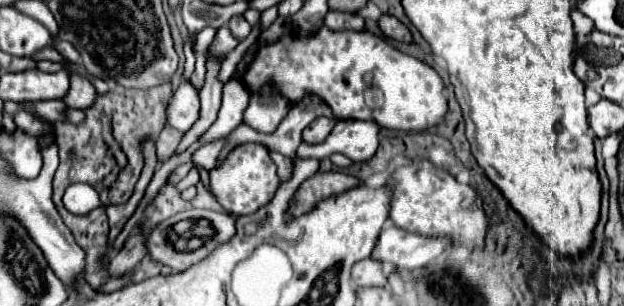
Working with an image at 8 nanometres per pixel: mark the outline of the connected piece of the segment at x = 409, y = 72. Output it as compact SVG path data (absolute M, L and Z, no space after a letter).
M321 27L309 39L299 39L293 31L281 41L259 49L255 63L251 63L251 71L243 77L243 83L249 91L257 91L263 85L275 85L293 103L315 91L321 99L325 99L337 119L369 119L395 131L427 131L441 125L447 113L447 97L443 95L445 85L437 71L427 63L397 51L389 41L367 31L327 31L327 27Z

